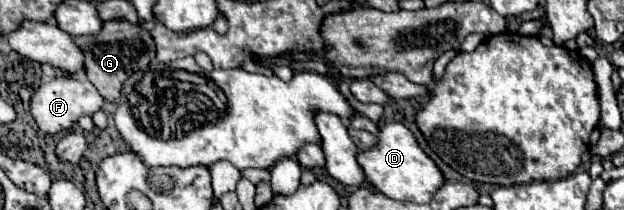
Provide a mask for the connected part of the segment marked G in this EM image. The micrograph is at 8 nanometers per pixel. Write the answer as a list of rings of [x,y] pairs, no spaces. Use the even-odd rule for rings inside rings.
[[[106,21],[106,31],[102,31],[102,35],[74,37],[74,41],[86,51],[86,75],[90,83],[108,103],[116,103],[122,93],[122,83],[156,57],[156,45],[148,29],[132,25],[130,21]]]

